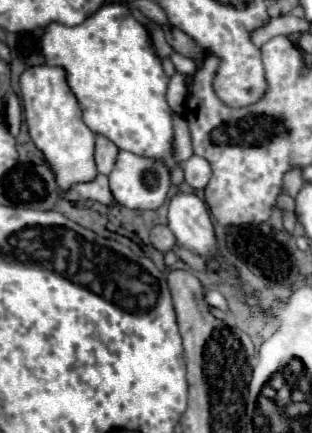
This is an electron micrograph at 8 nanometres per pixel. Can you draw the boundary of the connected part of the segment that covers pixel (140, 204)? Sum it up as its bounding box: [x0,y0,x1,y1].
[110,150,170,210]

